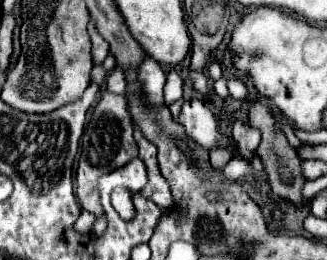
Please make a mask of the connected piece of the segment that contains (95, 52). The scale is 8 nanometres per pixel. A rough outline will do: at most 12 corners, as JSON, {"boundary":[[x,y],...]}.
{"boundary":[[90,22],[87,31],[92,42],[93,65],[102,64],[109,44]]}

